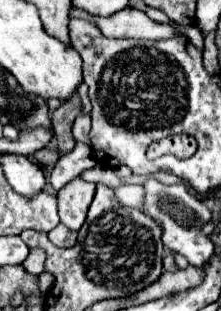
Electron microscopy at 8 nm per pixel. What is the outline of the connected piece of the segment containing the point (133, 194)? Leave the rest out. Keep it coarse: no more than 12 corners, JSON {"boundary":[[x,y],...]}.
{"boundary":[[143,186],[115,188],[121,204],[145,212]]}

